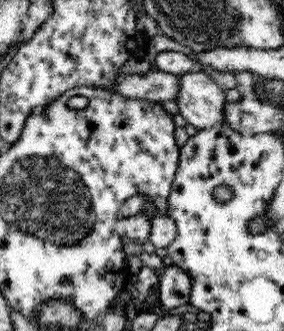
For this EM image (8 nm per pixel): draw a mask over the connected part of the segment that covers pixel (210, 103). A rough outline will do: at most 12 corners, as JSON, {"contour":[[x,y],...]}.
{"contour":[[205,72],[177,75],[179,114],[222,124],[225,91]]}

